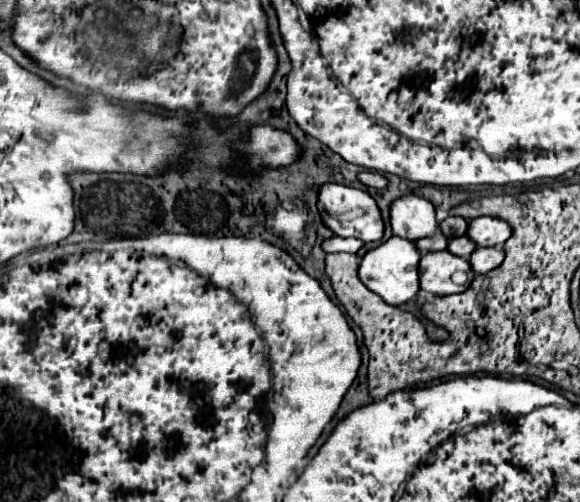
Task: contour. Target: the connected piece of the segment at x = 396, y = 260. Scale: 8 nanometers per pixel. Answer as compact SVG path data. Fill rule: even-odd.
M391 236L387 242L383 242L381 246L369 250L361 262L359 262L359 280L375 294L379 294L387 304L399 306L405 304L409 300L415 298L417 290L419 290L419 250L413 246L413 242L405 240L405 238L397 238Z

